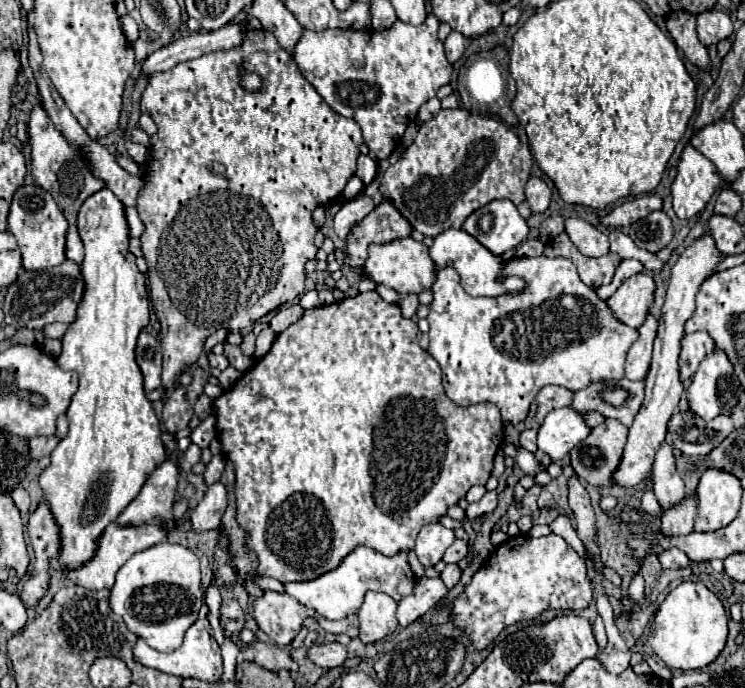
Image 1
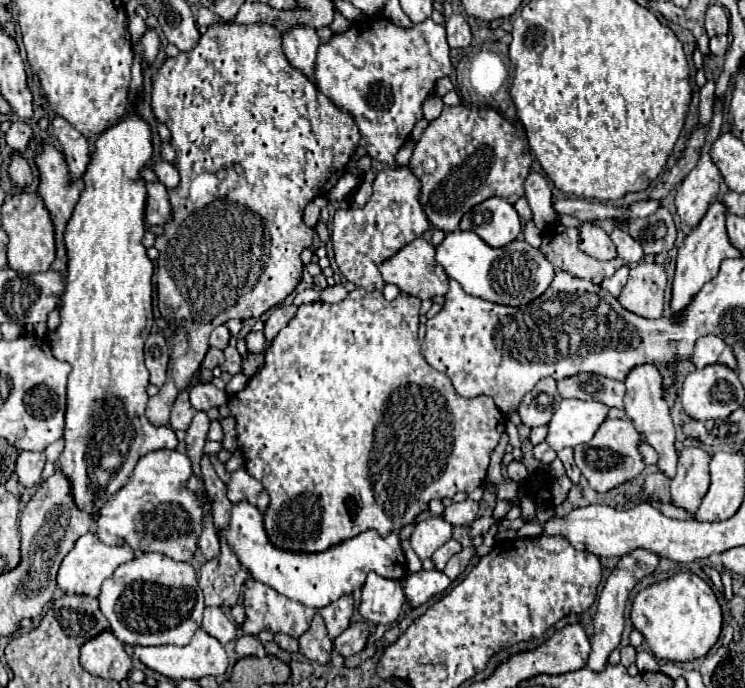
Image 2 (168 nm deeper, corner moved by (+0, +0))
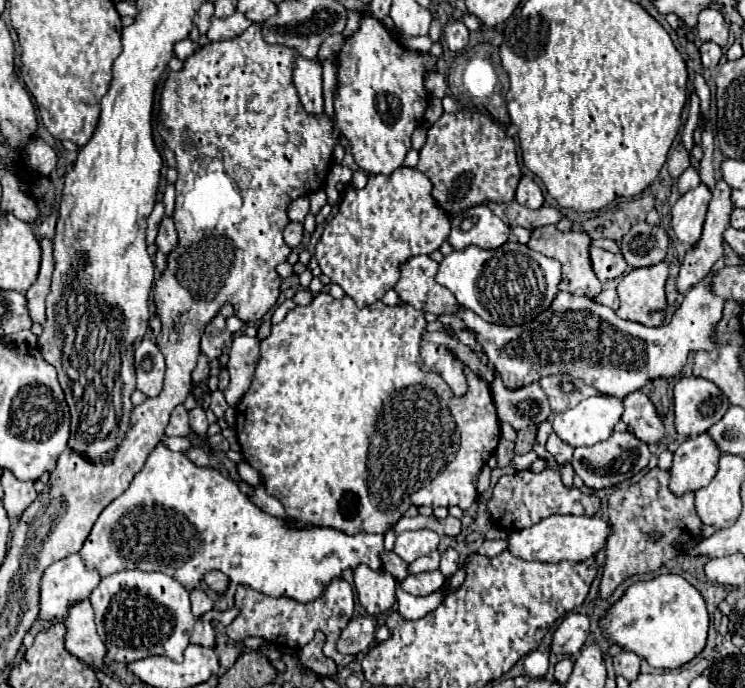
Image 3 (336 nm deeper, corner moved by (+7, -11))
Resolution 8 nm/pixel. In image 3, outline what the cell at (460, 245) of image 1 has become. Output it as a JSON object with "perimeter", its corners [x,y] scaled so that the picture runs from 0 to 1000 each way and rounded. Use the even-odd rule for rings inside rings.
{"perimeter":[[[690,350],[660,365],[631,356],[593,376],[585,408],[604,420],[620,446],[636,452],[650,467],[687,475],[714,467],[738,446],[752,411],[752,382]]]}

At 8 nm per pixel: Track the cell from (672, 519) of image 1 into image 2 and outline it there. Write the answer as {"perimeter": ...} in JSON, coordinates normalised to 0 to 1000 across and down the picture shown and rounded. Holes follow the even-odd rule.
{"perimeter":[[[917,648],[911,657],[909,689],[901,698],[901,724],[909,738],[936,744],[952,709],[952,657],[944,648]]]}

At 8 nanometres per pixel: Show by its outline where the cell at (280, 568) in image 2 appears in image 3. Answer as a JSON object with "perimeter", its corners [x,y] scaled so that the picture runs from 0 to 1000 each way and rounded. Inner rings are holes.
{"perimeter":[[[217,644],[199,661],[193,682],[177,696],[174,708],[156,722],[126,760],[107,807],[118,824],[129,824],[137,839],[164,830],[217,830],[244,847],[250,856],[260,856],[277,830],[293,827],[309,833],[314,850],[328,850],[349,859],[360,868],[387,868],[400,876],[419,876],[432,868],[435,856],[464,827],[494,821],[499,830],[513,827],[513,778],[462,778],[459,772],[413,766],[413,772],[392,772],[381,754],[370,754],[349,743],[319,705],[282,679],[263,679],[247,658],[226,656]]]}

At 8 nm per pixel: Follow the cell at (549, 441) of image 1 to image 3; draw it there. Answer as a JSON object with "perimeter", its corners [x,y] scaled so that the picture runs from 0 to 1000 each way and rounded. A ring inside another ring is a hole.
{"perimeter":[[[805,574],[784,580],[784,586],[776,586],[762,597],[744,600],[741,624],[765,650],[797,647],[821,632],[835,597],[835,583],[827,577]]]}

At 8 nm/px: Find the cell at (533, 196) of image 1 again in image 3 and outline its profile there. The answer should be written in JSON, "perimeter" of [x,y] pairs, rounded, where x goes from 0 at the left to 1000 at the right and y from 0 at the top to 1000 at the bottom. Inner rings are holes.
{"perimeter":[[[701,257],[695,266],[695,275],[693,275],[693,292],[703,301],[725,304],[730,295],[730,286],[728,286],[725,272],[711,257]]]}

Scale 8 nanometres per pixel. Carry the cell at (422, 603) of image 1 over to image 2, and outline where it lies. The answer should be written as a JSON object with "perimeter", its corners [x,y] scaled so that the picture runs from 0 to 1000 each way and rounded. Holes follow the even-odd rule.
{"perimeter":[[[581,826],[581,828],[562,828],[552,834],[552,840],[546,840],[546,846],[541,849],[541,858],[549,869],[549,878],[560,884],[562,878],[573,875],[579,866],[595,860],[603,849],[605,849],[603,837]]]}

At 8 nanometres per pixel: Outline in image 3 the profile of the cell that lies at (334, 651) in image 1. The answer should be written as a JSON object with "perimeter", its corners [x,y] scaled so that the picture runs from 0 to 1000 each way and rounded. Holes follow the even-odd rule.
{"perimeter":[[[491,894],[491,897],[472,900],[462,911],[462,917],[451,935],[451,943],[459,952],[483,952],[483,949],[494,946],[499,929],[502,929],[502,920],[505,920],[505,897]]]}

